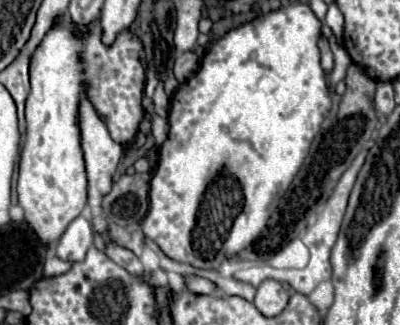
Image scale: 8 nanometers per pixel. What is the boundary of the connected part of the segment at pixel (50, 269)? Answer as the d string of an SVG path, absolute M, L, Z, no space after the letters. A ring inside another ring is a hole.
M49 255L47 261L45 261L45 271L43 271L43 275L47 275L47 277L55 277L55 275L67 273L69 269L71 269L71 263L69 263L69 261L61 261L59 257Z

